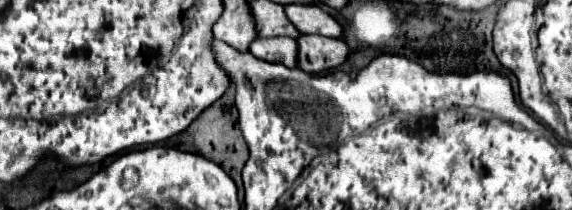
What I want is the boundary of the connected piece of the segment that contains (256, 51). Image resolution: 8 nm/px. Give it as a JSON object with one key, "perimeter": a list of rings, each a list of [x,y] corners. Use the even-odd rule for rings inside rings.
{"perimeter":[[[258,37],[250,45],[250,53],[258,59],[270,63],[282,63],[290,69],[298,67],[298,43],[296,39],[290,37],[270,37],[270,39]]]}

